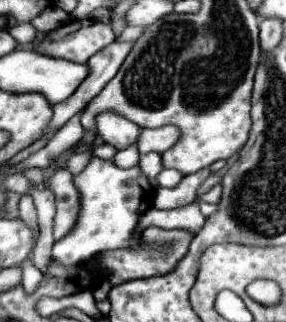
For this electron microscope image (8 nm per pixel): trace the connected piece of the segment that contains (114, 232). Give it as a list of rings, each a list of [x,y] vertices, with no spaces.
[[[93,157],[85,171],[75,177],[75,185],[79,185],[79,191],[83,193],[83,209],[79,213],[75,229],[67,237],[63,237],[63,241],[57,241],[53,245],[53,259],[57,263],[65,267],[81,265],[97,253],[139,245],[135,225],[139,215],[145,213],[153,203],[153,187],[139,167],[119,169],[111,161]]]

